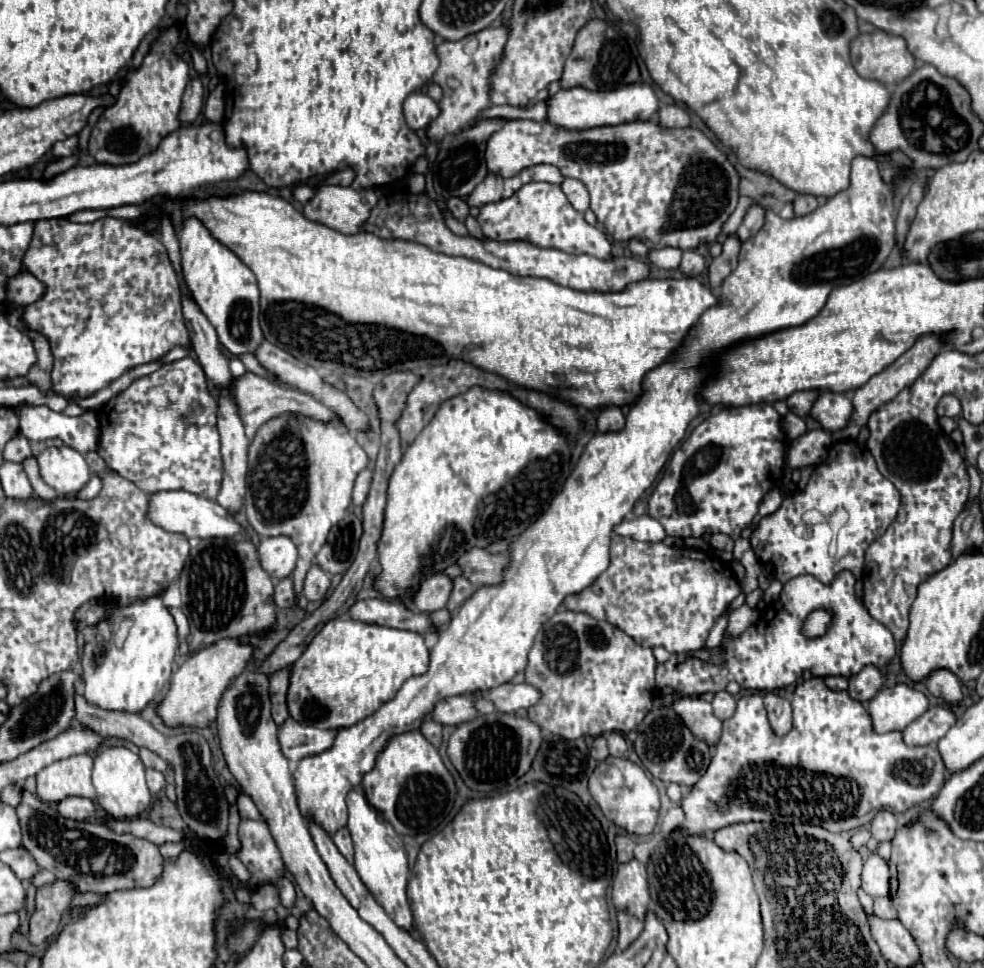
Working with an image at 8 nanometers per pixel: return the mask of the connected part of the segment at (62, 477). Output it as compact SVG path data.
M70 446L46 448L38 454L38 466L42 480L58 494L78 492L90 480L90 470L84 456Z

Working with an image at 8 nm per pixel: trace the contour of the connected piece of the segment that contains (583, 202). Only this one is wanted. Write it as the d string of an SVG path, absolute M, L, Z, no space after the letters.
M564 178L562 182L562 192L566 194L566 198L570 200L570 204L578 210L578 212L586 212L590 206L590 198L588 198L588 190L586 186L576 180L576 178Z

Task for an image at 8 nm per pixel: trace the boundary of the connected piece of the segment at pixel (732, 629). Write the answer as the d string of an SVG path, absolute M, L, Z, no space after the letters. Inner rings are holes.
M742 604L740 608L736 608L736 610L730 612L730 620L728 620L726 632L730 636L740 636L748 626L752 626L752 622L754 622L756 616L758 616L756 608L750 608L748 604Z

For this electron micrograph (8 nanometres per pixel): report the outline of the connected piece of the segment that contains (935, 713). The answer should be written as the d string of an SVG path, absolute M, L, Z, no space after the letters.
M932 706L920 718L916 718L904 730L904 742L908 746L936 744L954 726L956 714L946 706Z

